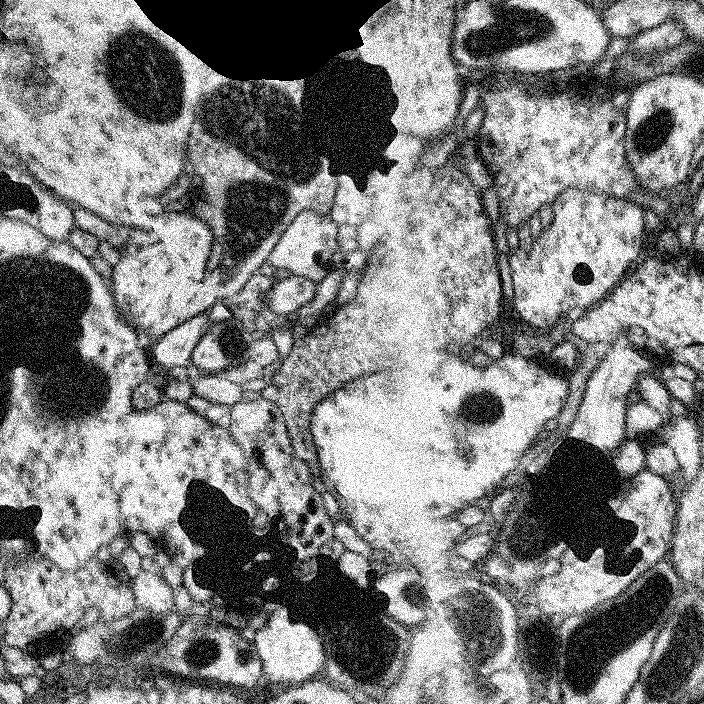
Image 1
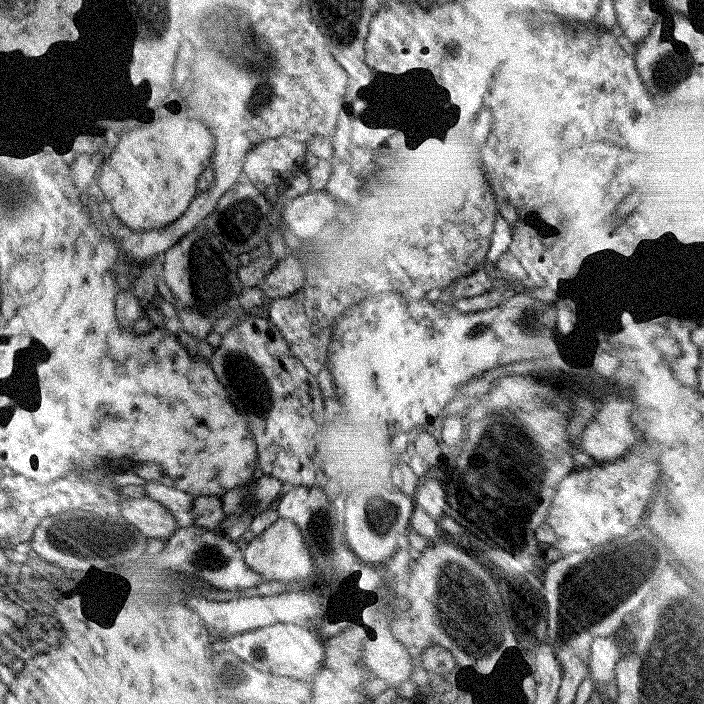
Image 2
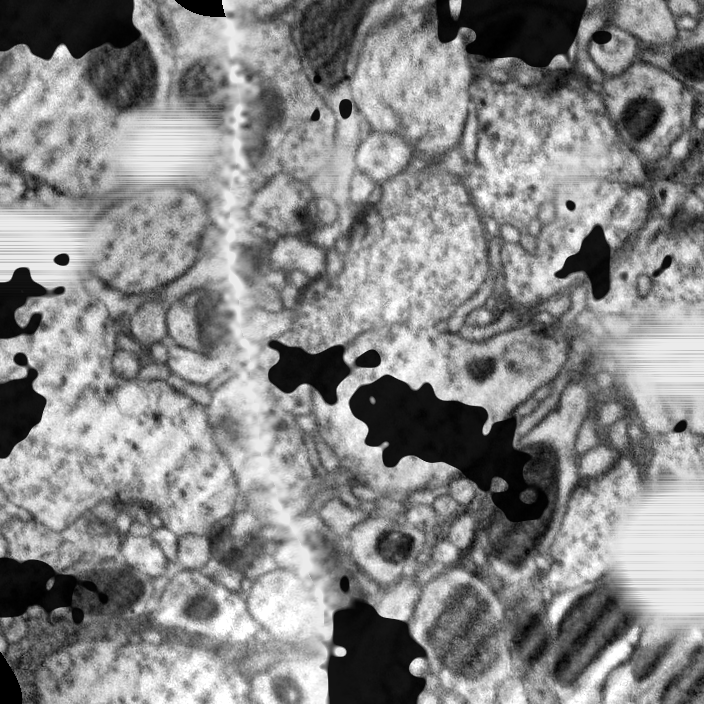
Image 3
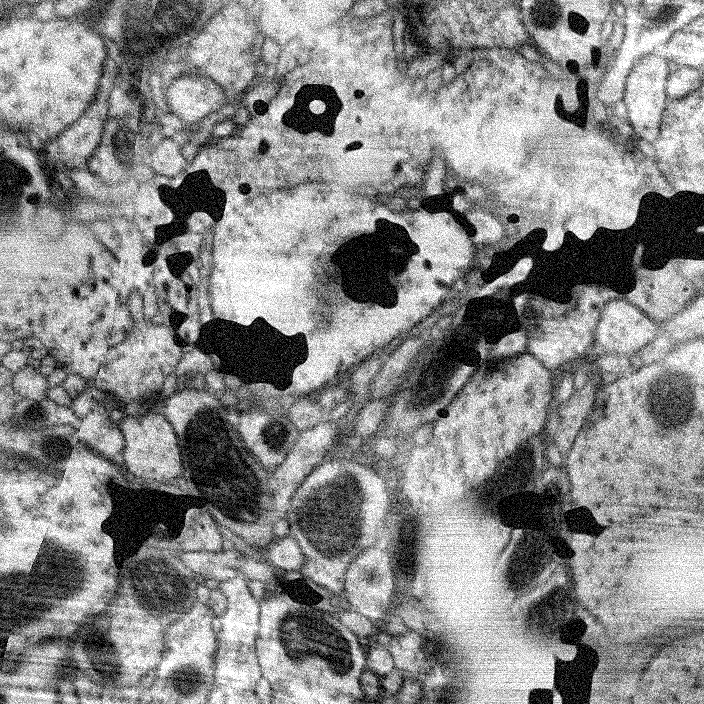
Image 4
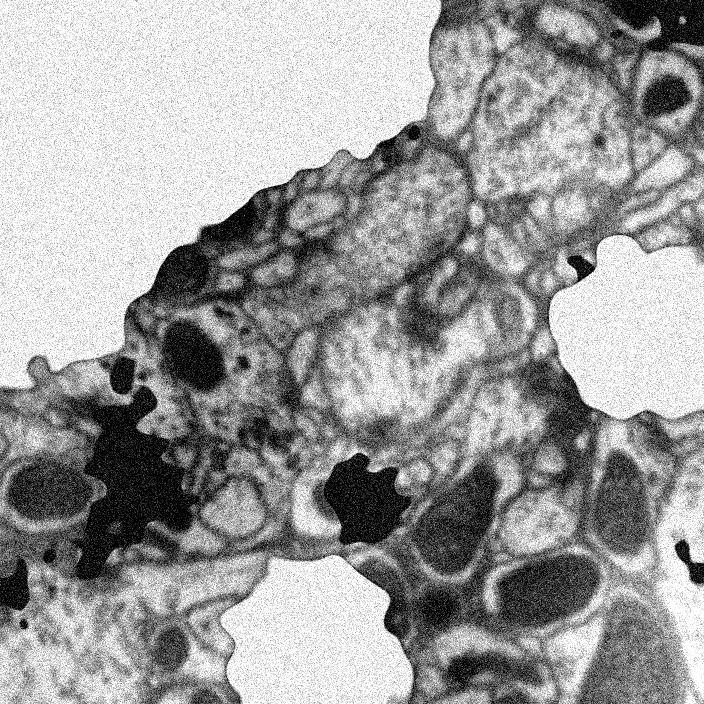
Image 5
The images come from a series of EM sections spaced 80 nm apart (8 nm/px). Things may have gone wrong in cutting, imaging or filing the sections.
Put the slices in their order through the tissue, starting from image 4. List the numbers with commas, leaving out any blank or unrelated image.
4, 1, 3, 2, 5

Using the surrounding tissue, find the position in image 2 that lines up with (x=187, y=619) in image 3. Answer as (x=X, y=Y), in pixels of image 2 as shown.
(x=183, y=568)

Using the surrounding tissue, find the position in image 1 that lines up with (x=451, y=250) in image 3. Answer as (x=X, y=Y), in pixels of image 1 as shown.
(x=463, y=258)

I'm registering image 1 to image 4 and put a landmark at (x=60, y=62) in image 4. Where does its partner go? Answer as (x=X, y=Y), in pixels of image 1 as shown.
(x=174, y=280)

